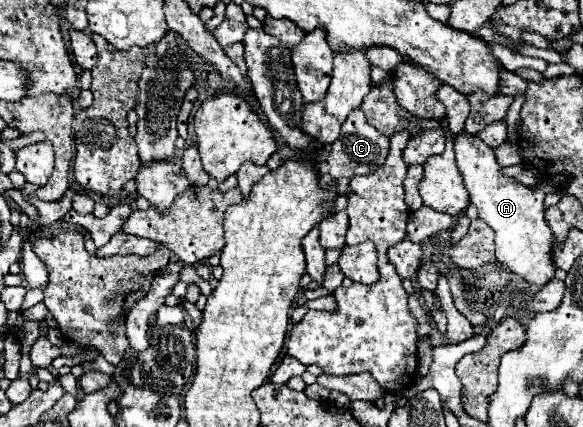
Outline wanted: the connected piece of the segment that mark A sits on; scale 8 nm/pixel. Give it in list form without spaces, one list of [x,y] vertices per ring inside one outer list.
[[[461,131],[455,137],[455,155],[457,169],[465,181],[465,187],[469,189],[471,203],[479,211],[479,219],[483,219],[495,231],[497,261],[533,285],[551,281],[555,273],[555,265],[551,261],[553,233],[545,221],[543,197],[553,191],[563,191],[563,181],[567,179],[555,177],[555,181],[543,181],[539,189],[527,187],[517,179],[503,175],[503,167],[495,159],[495,149],[483,145],[477,135],[467,135],[467,131]]]

